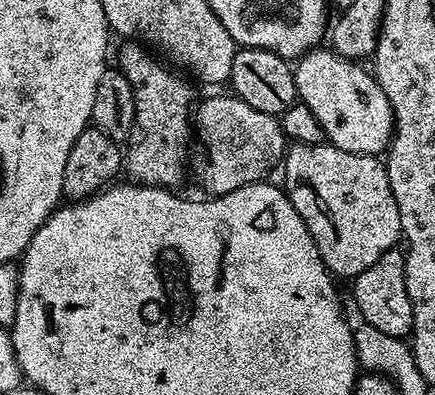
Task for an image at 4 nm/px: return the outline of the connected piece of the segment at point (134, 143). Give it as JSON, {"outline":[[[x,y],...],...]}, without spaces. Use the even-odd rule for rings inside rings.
{"outline":[[[128,40],[120,50],[118,69],[124,73],[134,96],[134,124],[126,139],[122,166],[133,183],[145,186],[176,188],[184,178],[184,161],[188,158],[188,141],[193,141],[190,125],[190,107],[193,83],[187,77],[179,78],[175,69],[167,70],[155,62],[149,51],[139,41]]]}

